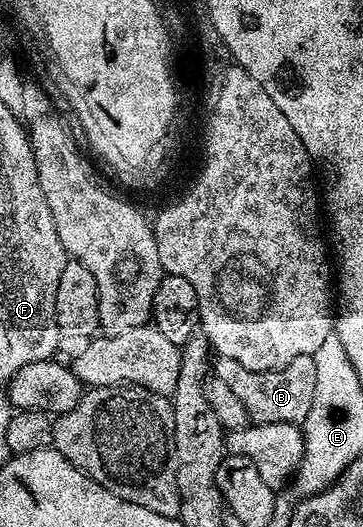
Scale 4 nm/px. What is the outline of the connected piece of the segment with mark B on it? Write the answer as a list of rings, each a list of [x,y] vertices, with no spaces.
[[[298,355],[294,363],[274,371],[250,371],[234,359],[217,356],[214,361],[214,375],[234,391],[234,396],[246,407],[249,422],[265,425],[266,423],[290,423],[300,425],[310,415],[310,406],[314,404],[315,372],[312,355]]]

